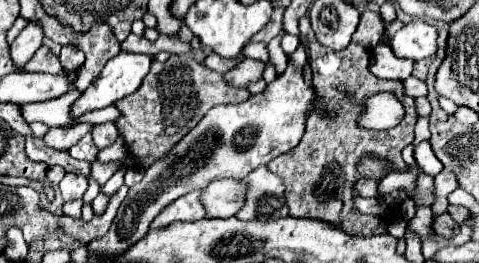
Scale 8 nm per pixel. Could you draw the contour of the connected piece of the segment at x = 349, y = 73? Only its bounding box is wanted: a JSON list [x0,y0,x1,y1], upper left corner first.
[267,43,417,235]

